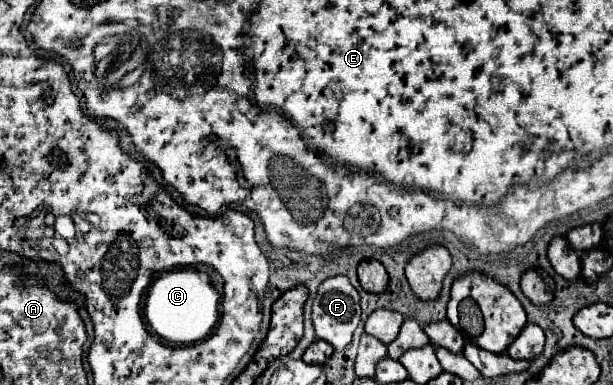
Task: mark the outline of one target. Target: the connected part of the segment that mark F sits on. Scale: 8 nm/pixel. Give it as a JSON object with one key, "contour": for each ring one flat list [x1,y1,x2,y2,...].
{"contour":[[343,275,337,277,329,277,319,285,317,297,313,301,313,327,317,333,317,339,327,341,329,345,333,345,337,351,345,349,351,339,353,339,353,331,357,329,361,319,361,307,359,307,359,293,357,289,351,285,351,281]]}

